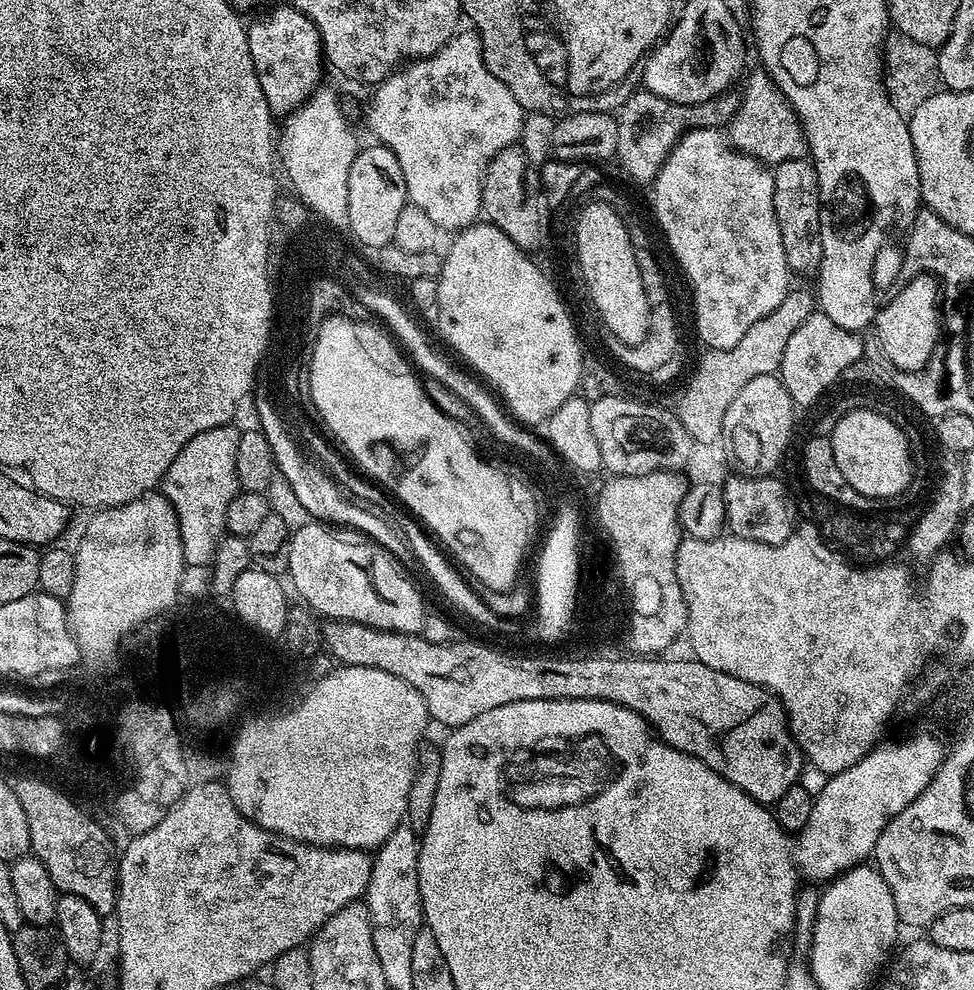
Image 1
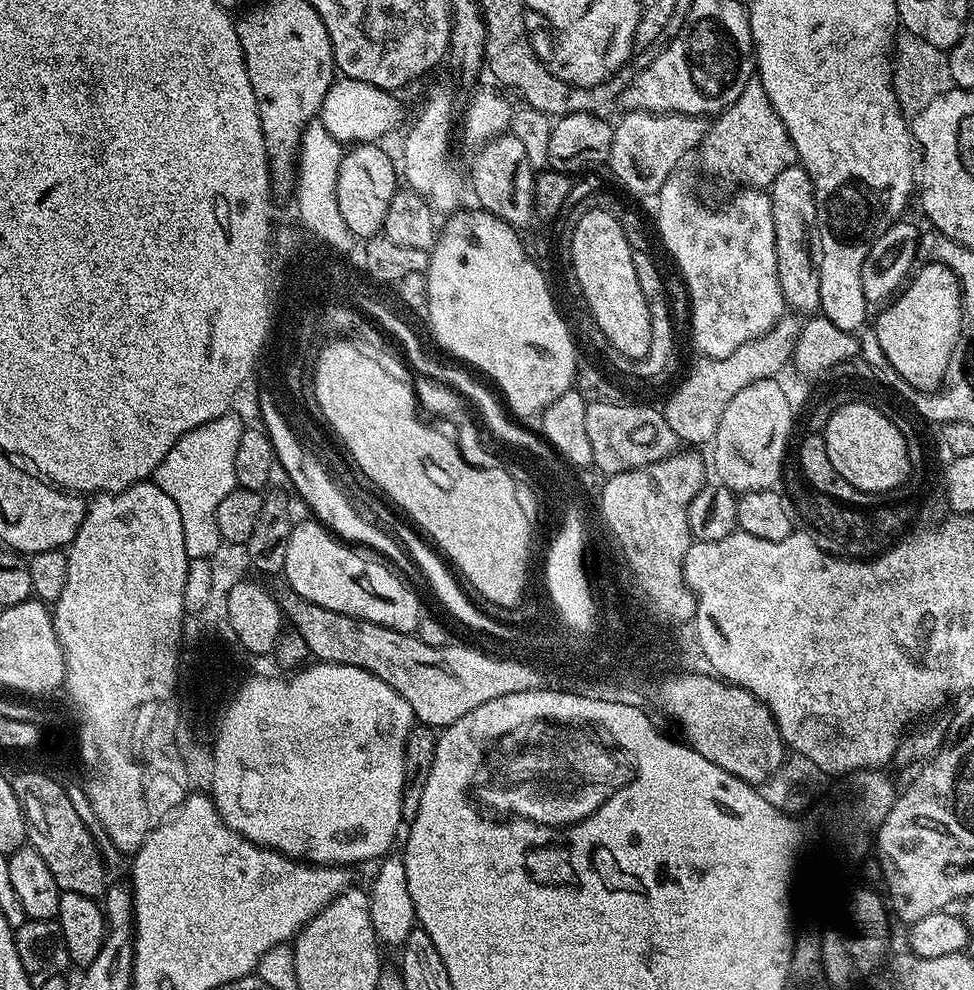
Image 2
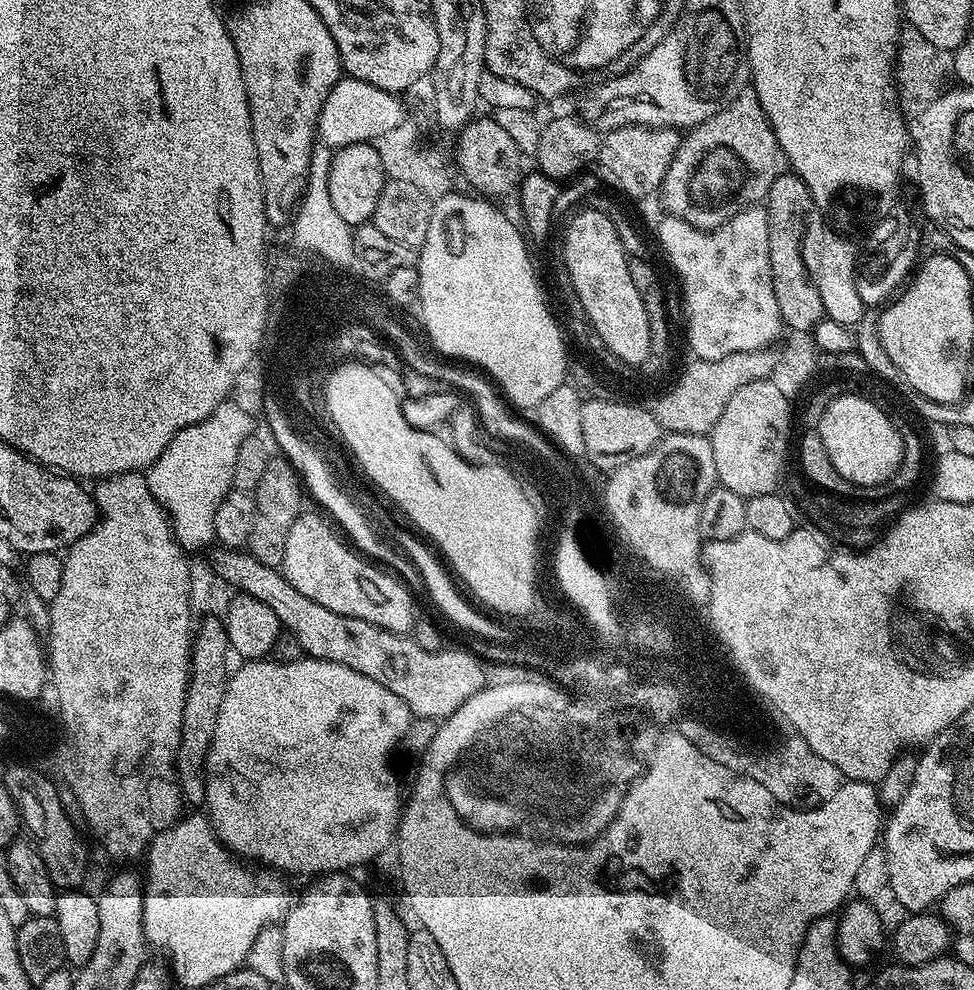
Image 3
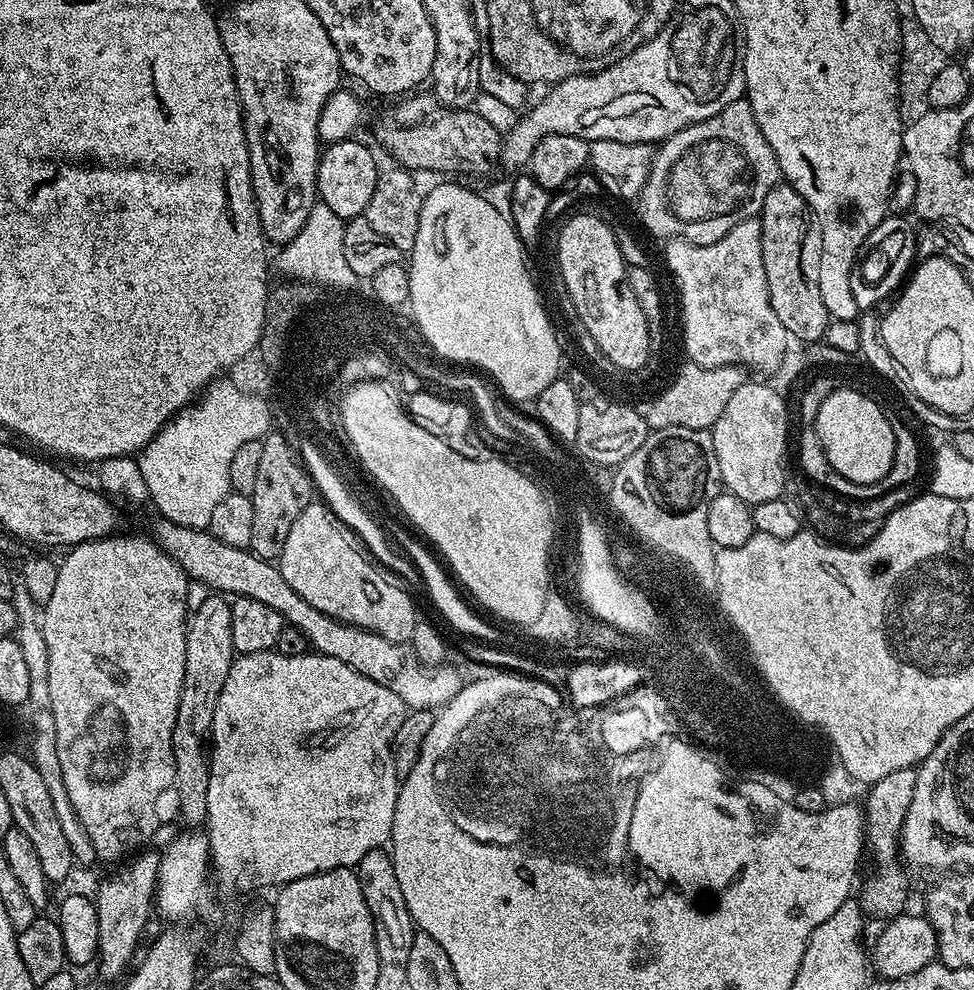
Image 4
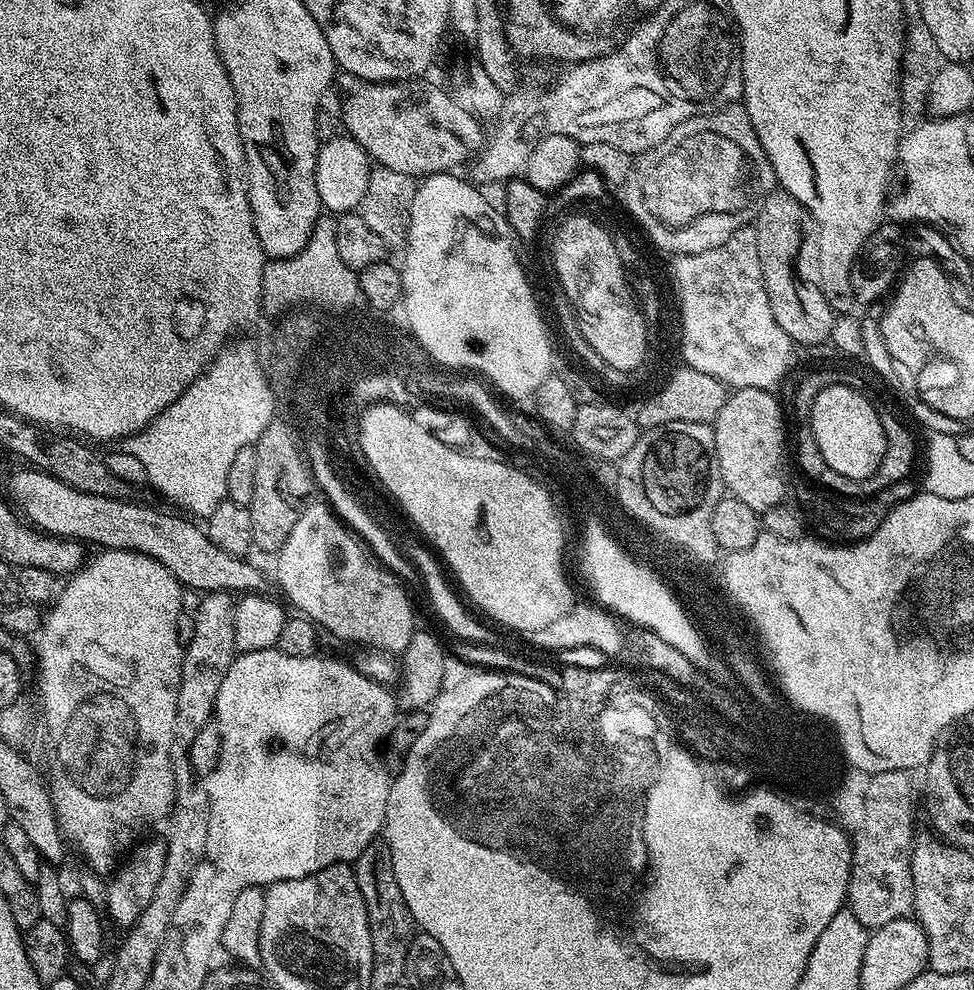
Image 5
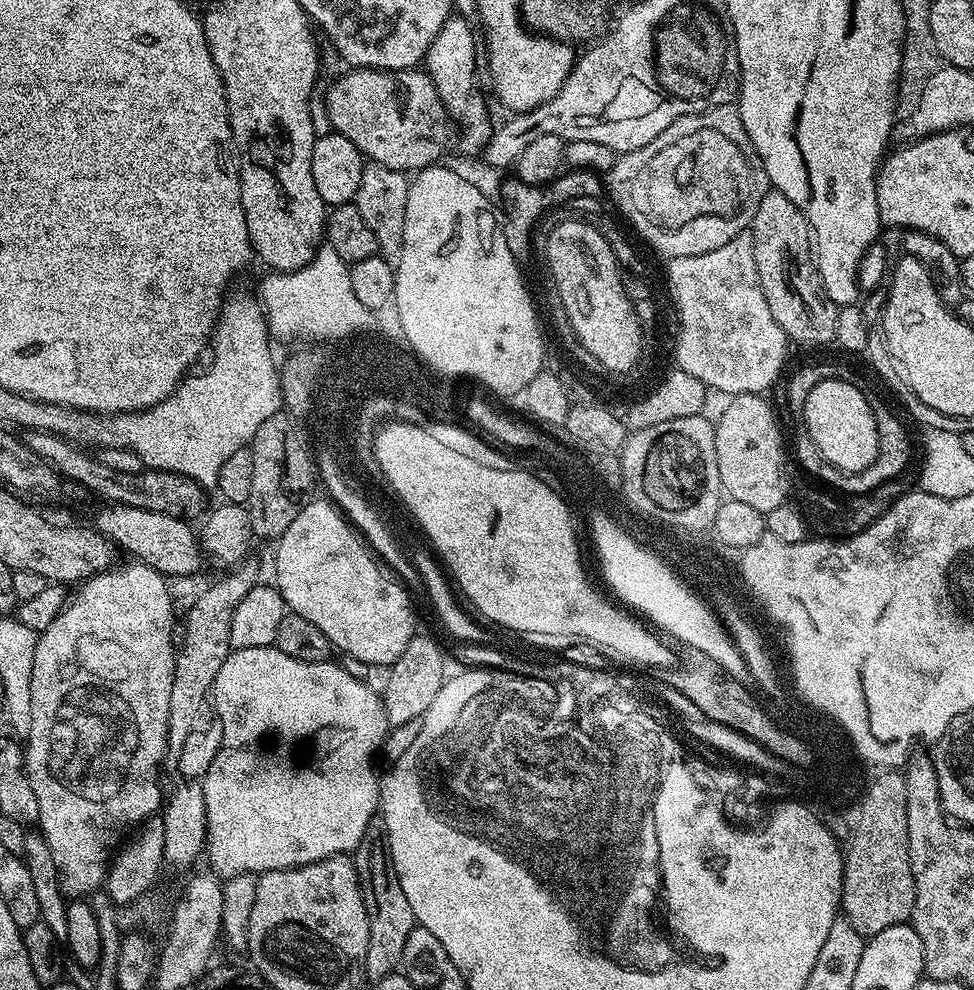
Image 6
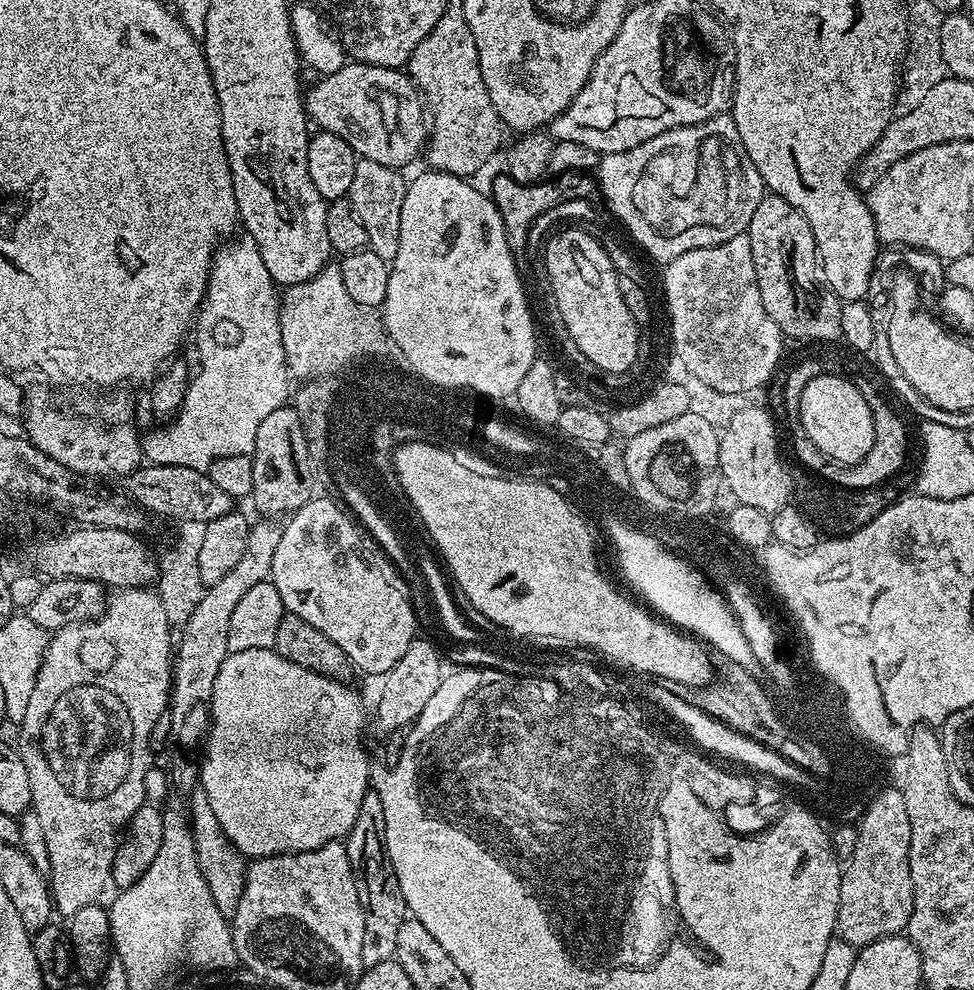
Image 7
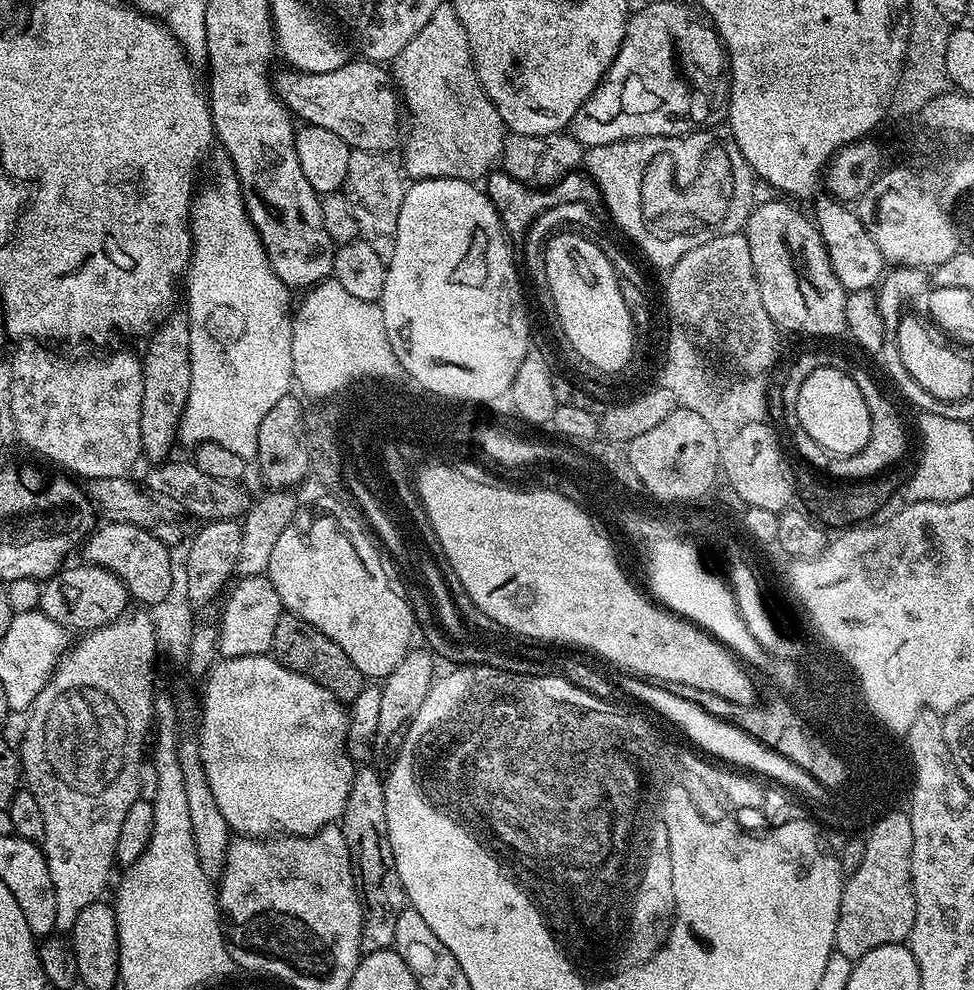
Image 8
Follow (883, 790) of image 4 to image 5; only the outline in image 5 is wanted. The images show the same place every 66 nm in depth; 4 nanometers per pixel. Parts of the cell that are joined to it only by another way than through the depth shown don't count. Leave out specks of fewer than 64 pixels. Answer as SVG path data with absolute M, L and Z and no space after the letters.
M902 770L873 772L873 775L876 780L868 788L864 824L860 824L860 836L851 841L852 876L848 880L846 901L846 907L869 930L905 919L912 912L914 902L911 775Z

